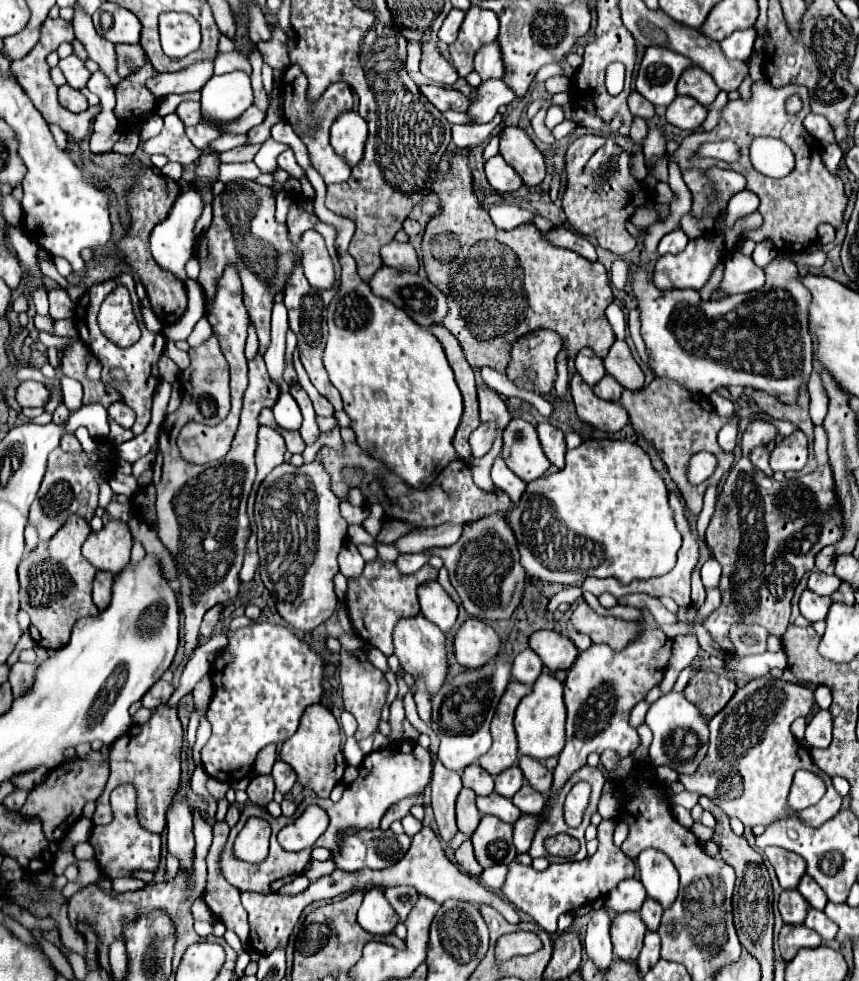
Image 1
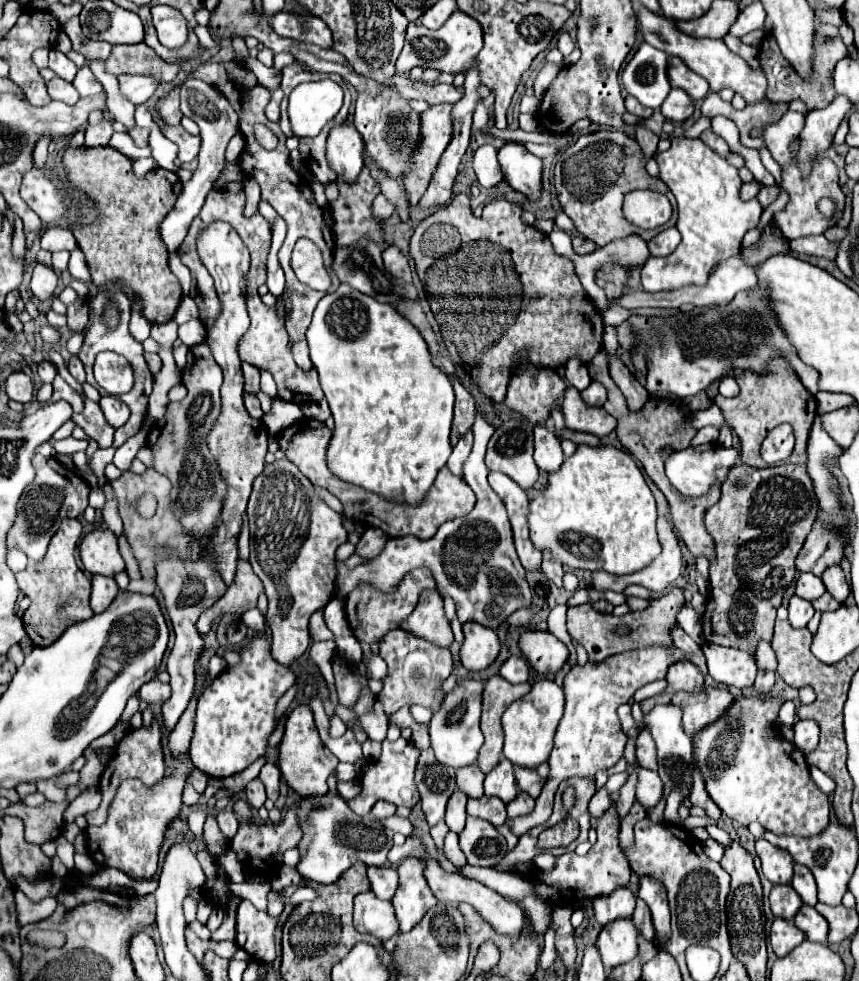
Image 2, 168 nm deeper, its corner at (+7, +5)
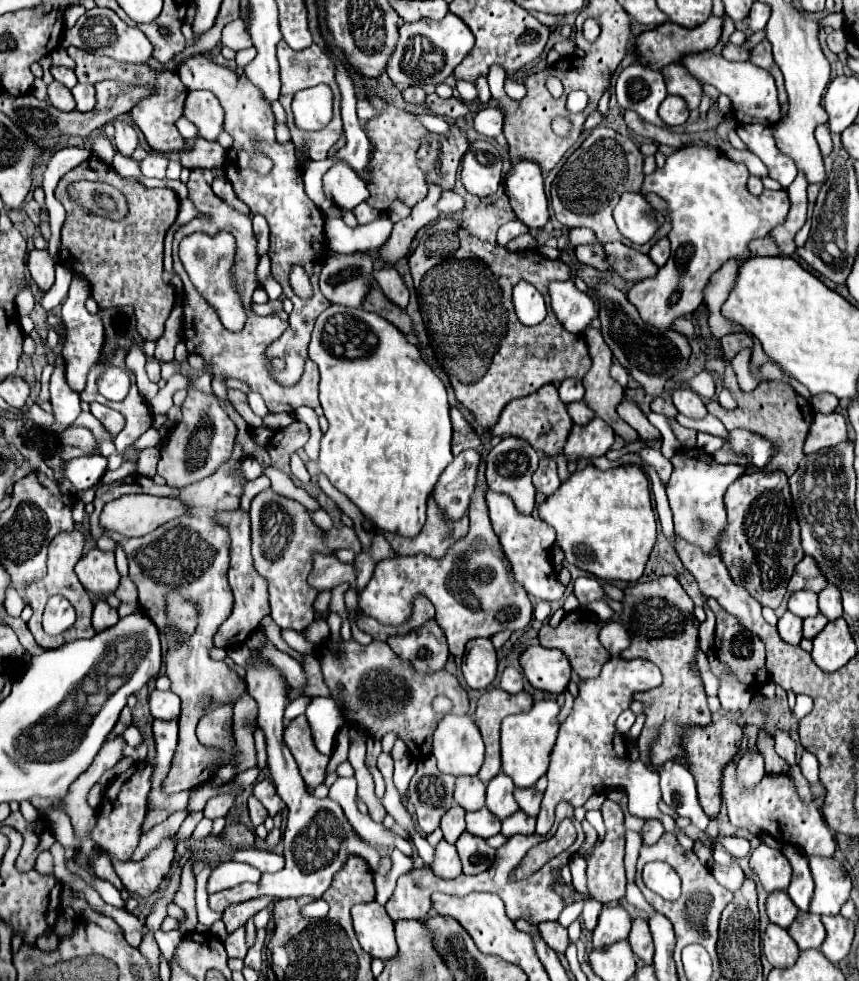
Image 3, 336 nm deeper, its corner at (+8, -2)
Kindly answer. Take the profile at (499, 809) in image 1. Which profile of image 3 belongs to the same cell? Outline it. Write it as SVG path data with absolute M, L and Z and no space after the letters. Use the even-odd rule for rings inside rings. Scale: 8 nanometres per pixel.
M486 808L476 810L476 812L468 812L466 824L468 824L466 830L470 834L480 836L480 838L490 838L500 832L500 820L494 818L494 814L490 814L490 810L486 810Z

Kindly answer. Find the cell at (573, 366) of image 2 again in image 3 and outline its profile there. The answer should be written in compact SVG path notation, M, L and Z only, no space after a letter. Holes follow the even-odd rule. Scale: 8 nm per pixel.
M566 380L566 382L562 382L562 384L560 384L558 394L560 394L560 400L562 400L564 404L580 402L580 400L584 398L584 386L582 386L582 382Z

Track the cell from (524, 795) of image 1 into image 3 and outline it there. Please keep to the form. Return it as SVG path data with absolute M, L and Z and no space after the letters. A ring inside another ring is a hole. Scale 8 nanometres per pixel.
M518 810L510 818L502 820L502 834L506 838L516 834L534 834L534 826L536 826L536 818L530 818Z

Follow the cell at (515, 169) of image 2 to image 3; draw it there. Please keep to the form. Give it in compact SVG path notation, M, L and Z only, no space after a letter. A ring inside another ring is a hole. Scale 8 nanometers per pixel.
M526 160L518 162L506 174L504 186L516 218L528 226L530 232L542 230L550 216L540 166Z

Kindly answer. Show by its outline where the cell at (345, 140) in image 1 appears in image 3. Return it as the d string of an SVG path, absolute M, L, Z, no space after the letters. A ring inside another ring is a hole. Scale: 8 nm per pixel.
M336 162L322 178L324 184L324 194L326 198L342 208L342 210L354 210L360 202L368 198L366 182L346 166L346 162Z

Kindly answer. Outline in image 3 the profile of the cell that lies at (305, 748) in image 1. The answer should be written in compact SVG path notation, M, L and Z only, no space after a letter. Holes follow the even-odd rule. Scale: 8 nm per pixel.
M298 716L290 722L290 726L284 730L284 742L298 764L306 788L314 790L318 784L322 784L330 758L316 750L308 720L304 716Z

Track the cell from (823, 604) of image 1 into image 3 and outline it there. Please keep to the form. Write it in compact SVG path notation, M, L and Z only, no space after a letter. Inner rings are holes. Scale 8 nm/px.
M784 614L780 620L778 620L778 624L776 624L776 628L778 628L778 634L780 634L780 638L784 640L784 642L788 642L788 644L800 644L800 640L802 640L802 620L800 618L794 618L794 614Z

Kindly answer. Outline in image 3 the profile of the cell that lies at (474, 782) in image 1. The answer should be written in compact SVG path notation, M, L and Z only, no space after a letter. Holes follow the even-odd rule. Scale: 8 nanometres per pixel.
M462 776L462 778L456 778L454 800L466 812L480 810L480 808L484 808L484 800L486 800L486 784L482 784L478 780L478 776Z

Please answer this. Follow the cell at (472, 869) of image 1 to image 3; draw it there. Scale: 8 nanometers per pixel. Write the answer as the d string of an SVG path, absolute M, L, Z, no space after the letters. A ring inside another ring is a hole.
M442 840L436 846L434 860L432 860L430 868L432 868L432 872L438 878L444 878L444 880L452 880L452 878L460 876L462 874L462 864L460 864L458 852L456 852L456 846L454 844L448 844L446 840Z

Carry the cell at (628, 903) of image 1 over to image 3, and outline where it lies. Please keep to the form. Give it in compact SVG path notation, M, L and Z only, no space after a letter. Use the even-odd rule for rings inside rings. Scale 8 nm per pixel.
M604 906L594 930L594 948L606 948L630 934L630 916L622 906Z

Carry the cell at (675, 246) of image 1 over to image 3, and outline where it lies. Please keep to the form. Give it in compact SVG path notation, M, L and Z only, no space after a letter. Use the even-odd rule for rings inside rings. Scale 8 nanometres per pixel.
M668 238L658 240L658 242L652 246L652 250L648 252L648 256L650 256L650 260L652 260L656 266L664 266L666 260L668 260L668 256L670 256L670 242L668 242Z

